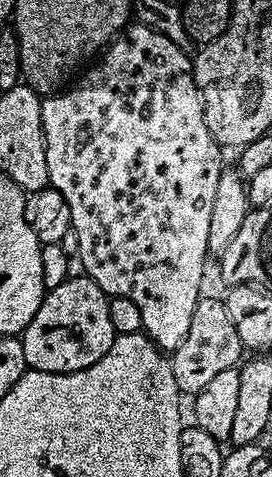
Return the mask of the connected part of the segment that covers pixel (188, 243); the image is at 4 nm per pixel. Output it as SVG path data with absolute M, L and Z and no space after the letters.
M131 22L122 29L117 38L110 41L97 60L98 65L87 74L83 84L78 84L67 92L55 91L43 99L42 125L48 158L49 187L59 191L64 202L68 204L71 214L70 227L76 230L79 242L77 259L82 260L81 271L94 280L96 286L100 286L100 290L104 290L107 296L132 298L132 302L136 302L140 310L142 331L156 347L167 354L172 354L178 349L180 342L184 342L184 334L188 334L188 325L192 323L192 310L196 310L196 302L204 292L201 276L206 272L206 256L208 257L210 252L208 225L212 223L212 202L216 202L216 186L224 170L222 164L224 152L212 138L206 125L202 95L194 77L194 62L187 49L176 45L159 30L139 22Z

